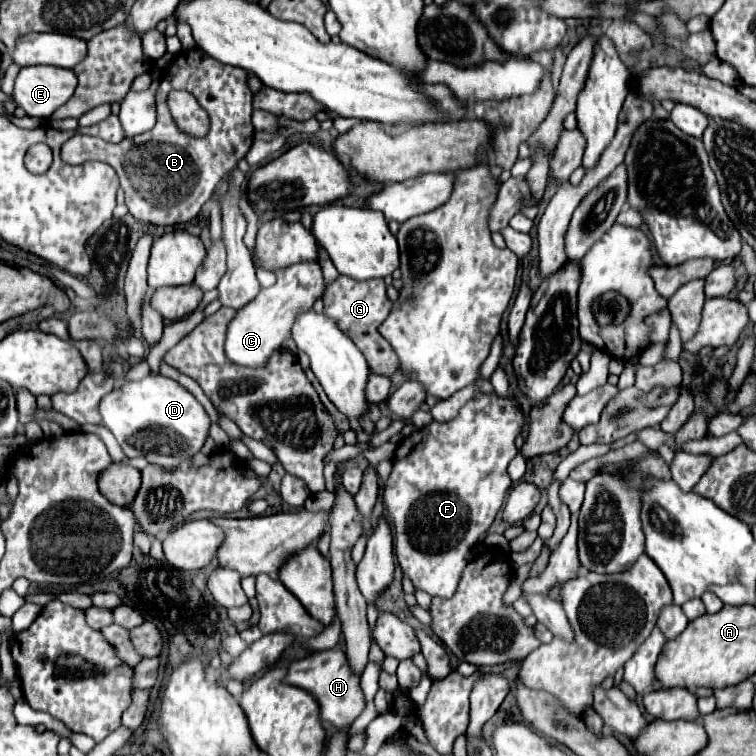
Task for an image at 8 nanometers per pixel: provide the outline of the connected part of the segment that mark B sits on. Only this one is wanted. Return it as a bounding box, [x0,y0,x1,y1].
[61,48,253,226]

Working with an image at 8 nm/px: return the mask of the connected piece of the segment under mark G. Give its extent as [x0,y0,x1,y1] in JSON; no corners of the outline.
[323,276,399,376]

